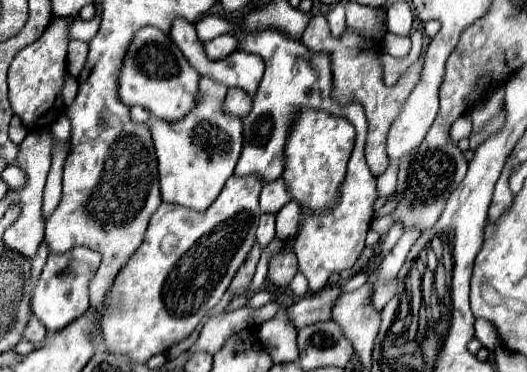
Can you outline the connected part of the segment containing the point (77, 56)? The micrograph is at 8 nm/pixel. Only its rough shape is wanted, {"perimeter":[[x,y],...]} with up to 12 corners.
{"perimeter":[[69,42],[67,70],[80,76],[88,56],[88,44]]}

